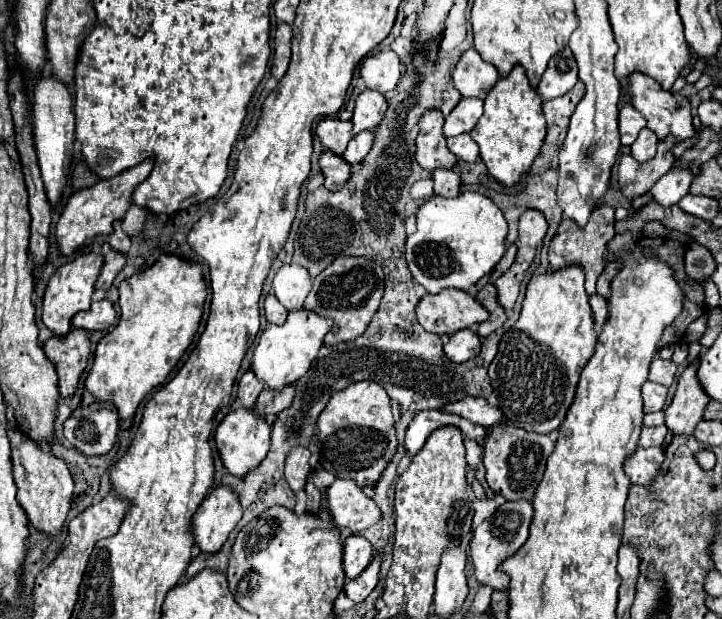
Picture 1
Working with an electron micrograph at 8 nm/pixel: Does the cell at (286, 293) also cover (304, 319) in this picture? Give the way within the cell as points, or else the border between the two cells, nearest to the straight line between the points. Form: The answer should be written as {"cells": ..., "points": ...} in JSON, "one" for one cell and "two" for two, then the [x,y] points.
{"cells":"two","points":[[273,293],[275,294],[275,297],[278,298],[278,300],[289,311],[299,310],[303,307]]}

